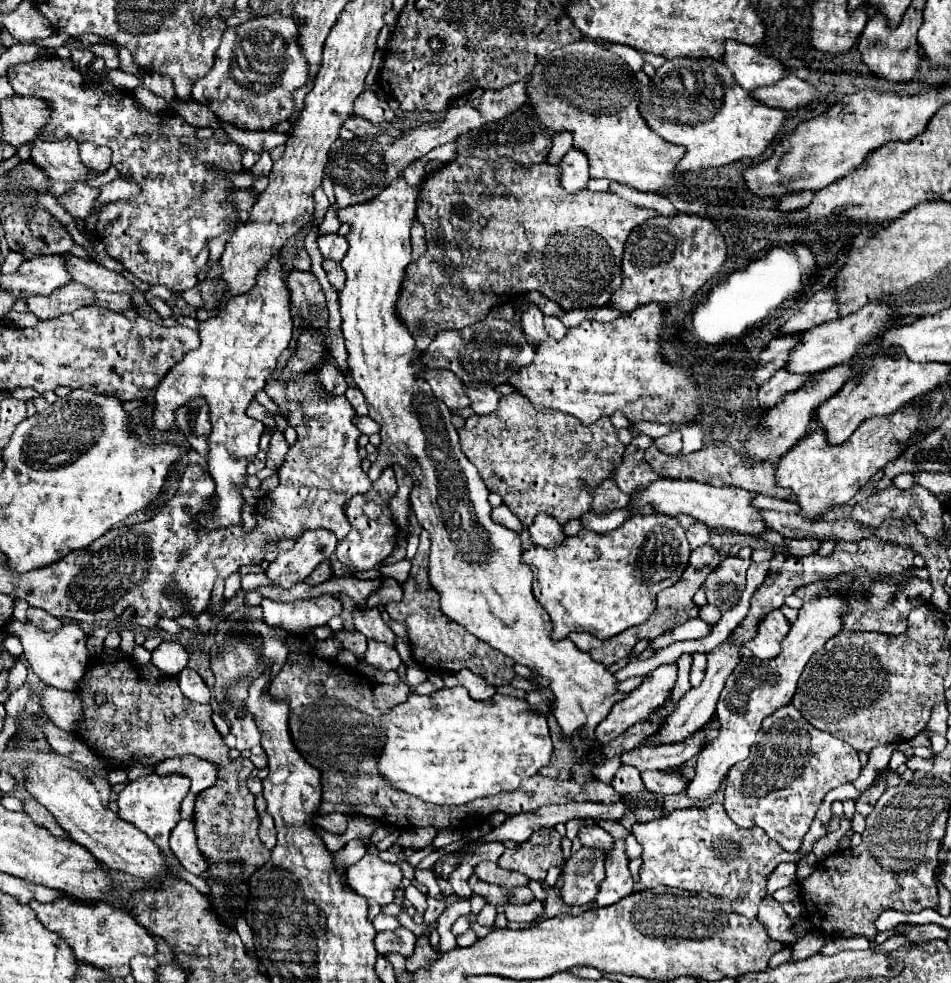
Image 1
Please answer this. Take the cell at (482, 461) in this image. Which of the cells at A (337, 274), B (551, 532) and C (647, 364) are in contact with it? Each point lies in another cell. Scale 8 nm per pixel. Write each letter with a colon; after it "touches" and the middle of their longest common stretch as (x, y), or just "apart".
A: apart
B: touches (548, 514)
C: touches (558, 410)

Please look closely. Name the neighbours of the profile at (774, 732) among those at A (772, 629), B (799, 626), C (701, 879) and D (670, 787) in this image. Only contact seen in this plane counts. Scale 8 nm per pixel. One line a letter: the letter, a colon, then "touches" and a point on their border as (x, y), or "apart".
A: apart
B: touches (754, 739)
C: touches (768, 835)
D: apart

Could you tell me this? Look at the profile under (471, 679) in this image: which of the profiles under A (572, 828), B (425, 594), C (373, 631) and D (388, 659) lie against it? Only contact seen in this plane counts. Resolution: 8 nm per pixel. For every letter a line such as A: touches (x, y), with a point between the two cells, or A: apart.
A: apart
B: touches (476, 674)
C: apart
D: apart

